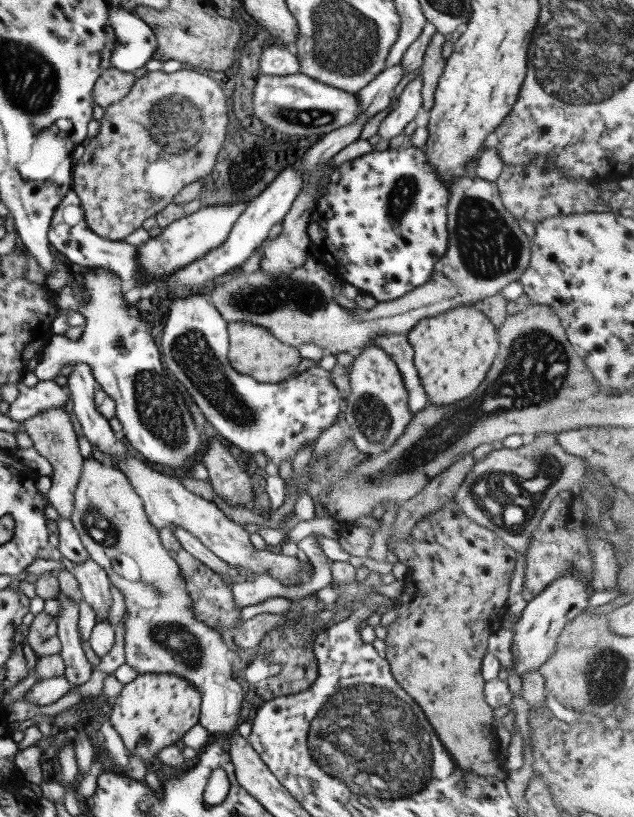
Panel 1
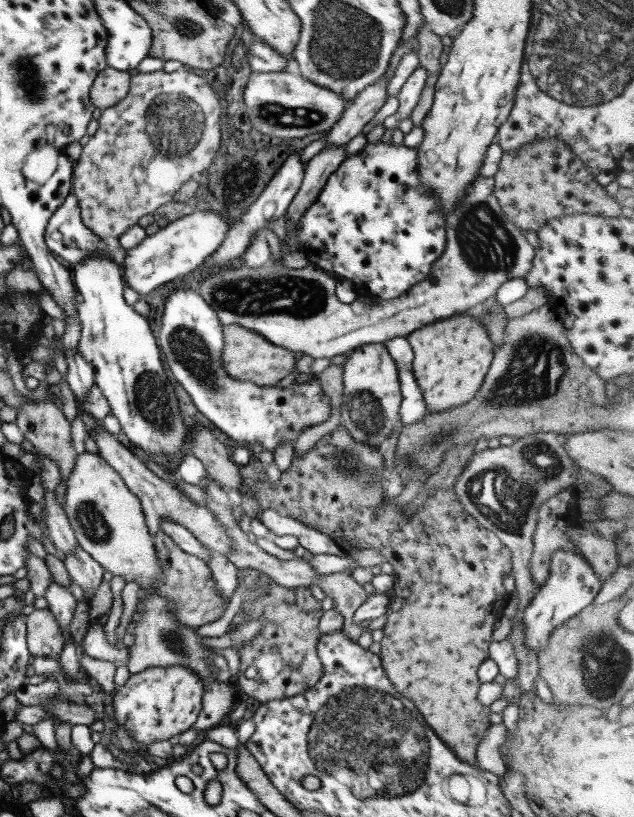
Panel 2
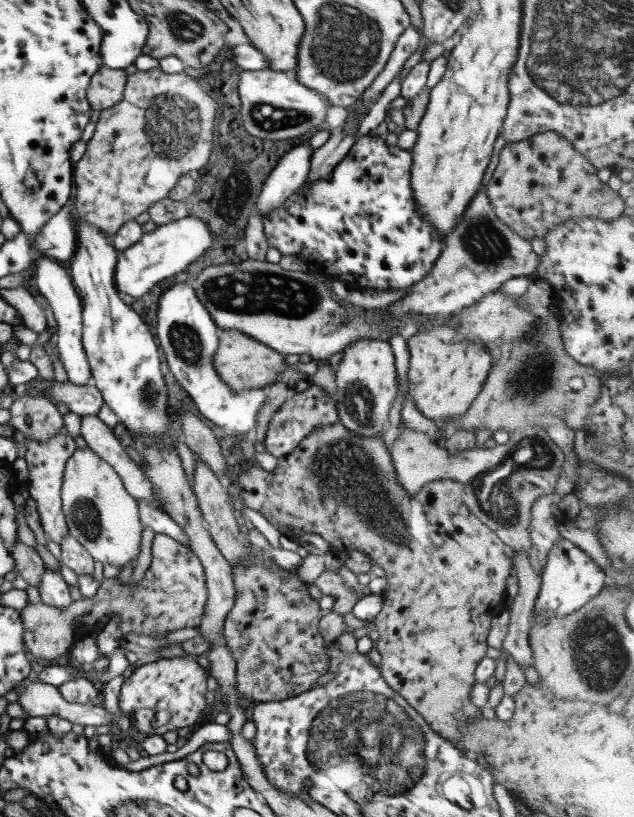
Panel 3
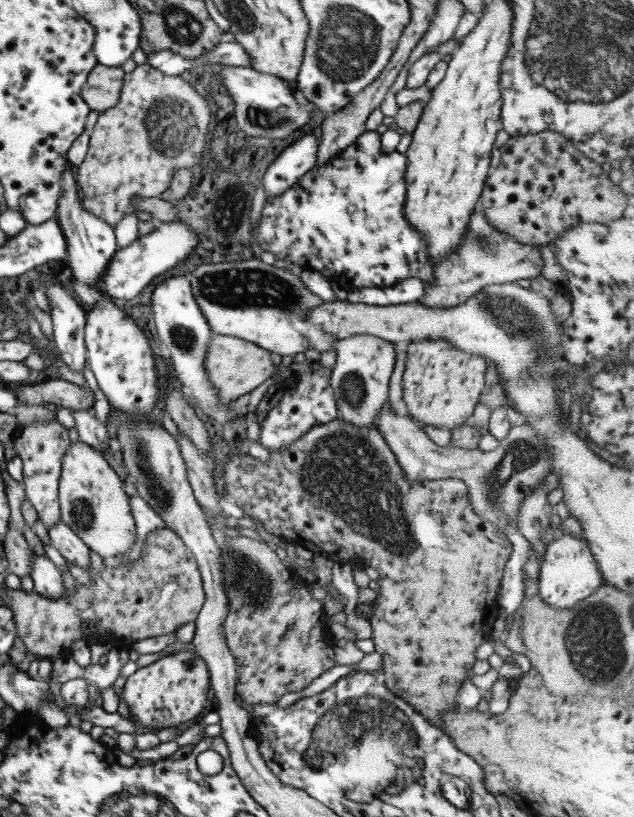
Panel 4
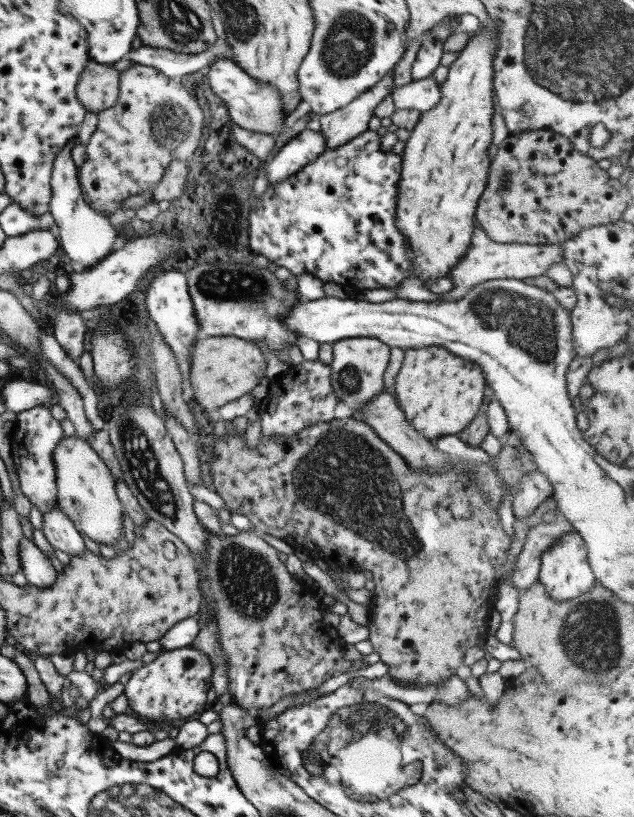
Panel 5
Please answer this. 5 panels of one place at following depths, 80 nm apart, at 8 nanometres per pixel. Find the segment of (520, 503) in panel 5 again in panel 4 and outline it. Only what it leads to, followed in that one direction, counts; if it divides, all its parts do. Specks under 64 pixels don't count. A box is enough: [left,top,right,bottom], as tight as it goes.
[515,474,558,561]

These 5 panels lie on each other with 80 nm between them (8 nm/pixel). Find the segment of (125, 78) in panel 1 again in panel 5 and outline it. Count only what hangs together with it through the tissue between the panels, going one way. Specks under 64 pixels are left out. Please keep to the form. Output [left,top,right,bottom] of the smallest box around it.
[75,59,119,113]

